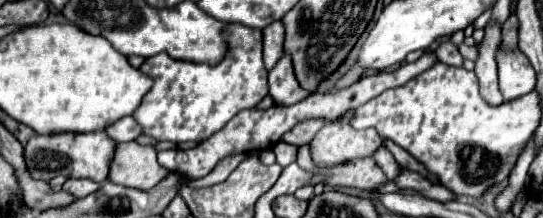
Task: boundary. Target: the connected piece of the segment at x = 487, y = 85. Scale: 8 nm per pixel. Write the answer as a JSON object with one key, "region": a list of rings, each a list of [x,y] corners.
{"region":[[[488,24],[484,28],[484,38],[482,42],[476,46],[478,48],[478,60],[474,62],[474,74],[478,76],[480,82],[480,96],[492,104],[498,106],[504,98],[498,90],[498,68],[496,68],[496,60],[494,60],[494,52],[498,46],[498,36],[500,36],[500,26],[498,24]]]}

